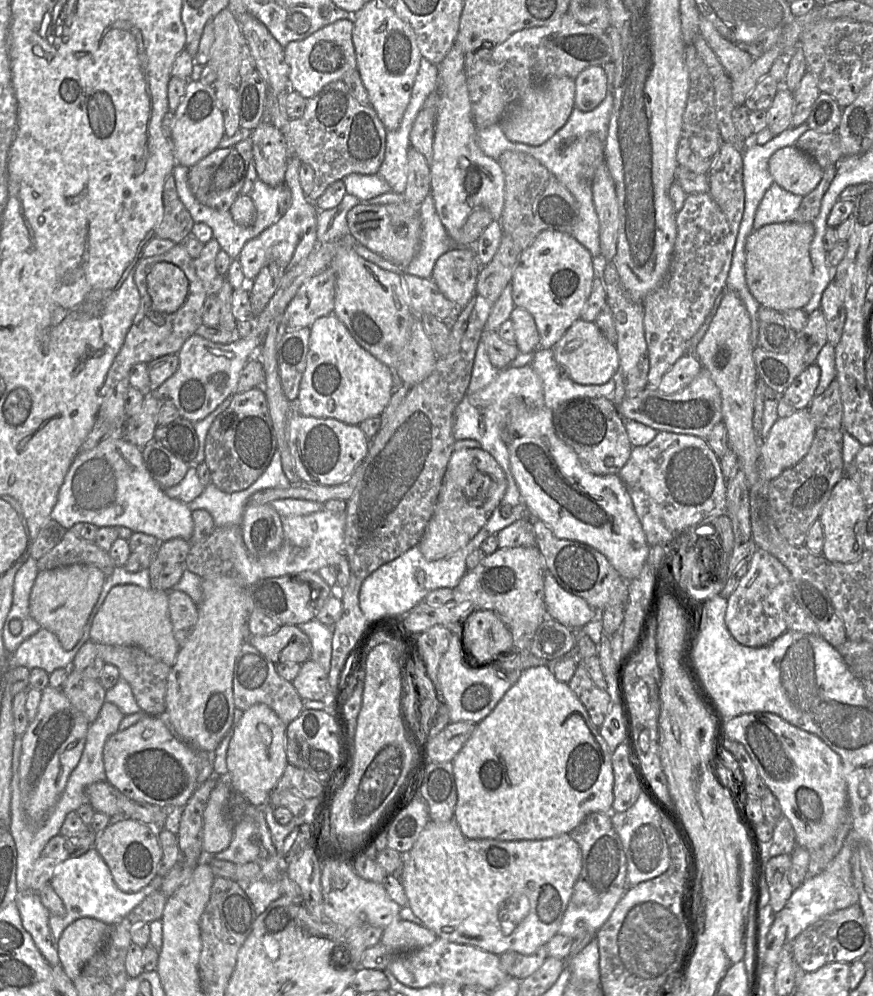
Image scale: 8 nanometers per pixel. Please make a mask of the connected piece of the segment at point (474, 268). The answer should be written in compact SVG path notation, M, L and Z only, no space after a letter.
M474 246L453 247L437 259L431 279L448 300L464 308L475 293L480 269Z

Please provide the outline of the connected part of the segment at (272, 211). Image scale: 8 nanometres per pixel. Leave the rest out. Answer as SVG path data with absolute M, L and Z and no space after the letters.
M259 179L254 182L250 197L256 207L256 220L251 232L261 233L279 220L278 202L285 186L271 187Z

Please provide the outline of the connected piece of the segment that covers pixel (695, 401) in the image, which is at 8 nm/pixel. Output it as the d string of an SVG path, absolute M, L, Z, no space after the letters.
M704 368L690 384L676 393L665 394L658 389L646 388L633 398L624 398L616 410L625 421L642 423L657 432L688 434L705 440L713 427L722 421L720 390Z

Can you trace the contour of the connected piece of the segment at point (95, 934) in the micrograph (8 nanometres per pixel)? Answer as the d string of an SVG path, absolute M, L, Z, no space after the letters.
M94 918L75 920L64 929L58 942L60 966L75 980L86 963L105 945L111 926Z

